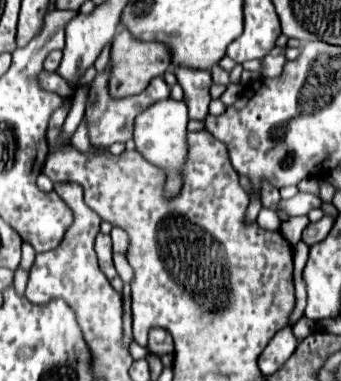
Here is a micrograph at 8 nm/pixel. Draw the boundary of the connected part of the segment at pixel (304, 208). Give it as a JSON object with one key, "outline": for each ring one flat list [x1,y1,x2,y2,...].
{"outline":[[298,193,294,199,288,201,280,201,280,207,288,213,288,215,306,215,310,209,322,207,322,199,314,193]]}

